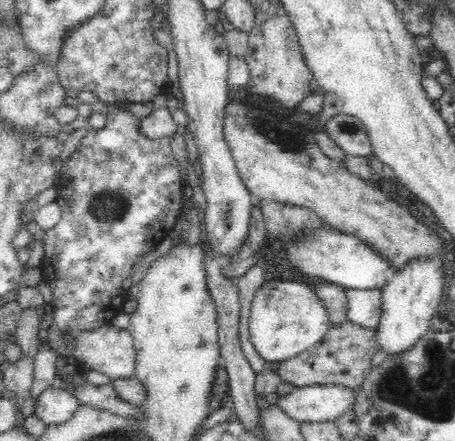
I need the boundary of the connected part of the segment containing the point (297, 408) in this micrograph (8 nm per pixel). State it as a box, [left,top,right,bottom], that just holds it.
[274,384,356,423]

